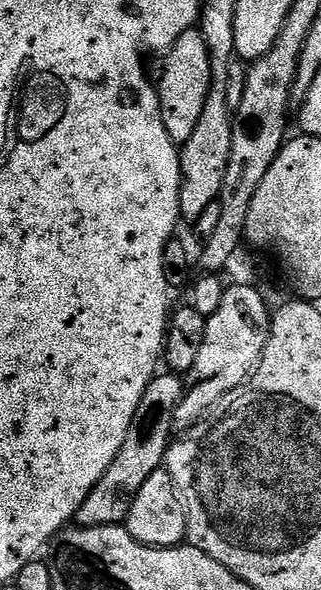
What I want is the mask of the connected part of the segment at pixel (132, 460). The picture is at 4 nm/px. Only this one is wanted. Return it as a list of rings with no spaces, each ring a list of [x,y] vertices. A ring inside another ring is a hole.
[[[158,374],[150,380],[149,385],[143,390],[143,398],[139,398],[135,418],[131,418],[123,450],[115,454],[115,462],[107,466],[107,474],[103,474],[103,478],[95,482],[95,490],[91,490],[83,506],[79,506],[75,517],[76,527],[124,525],[126,518],[131,514],[135,494],[143,490],[143,482],[147,482],[151,474],[162,471],[170,455],[169,439],[172,438],[173,432],[175,433],[177,407],[185,396],[186,387],[186,381],[177,374]]]

